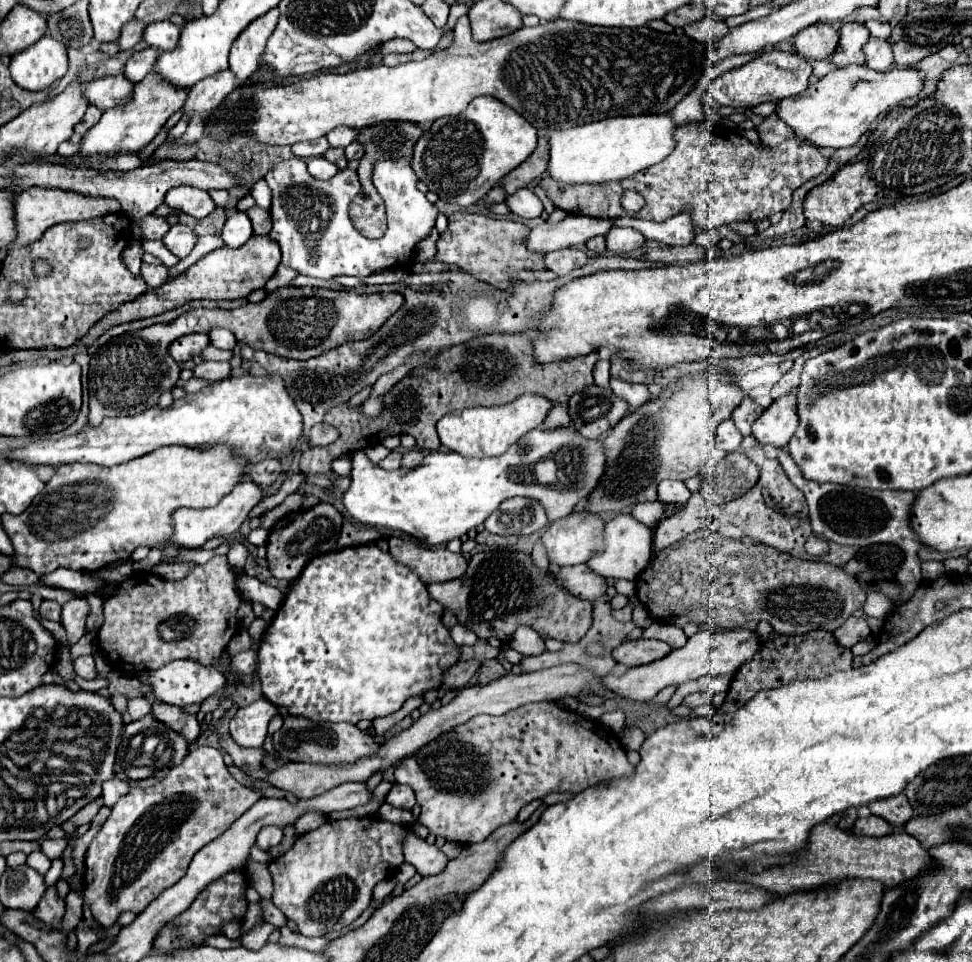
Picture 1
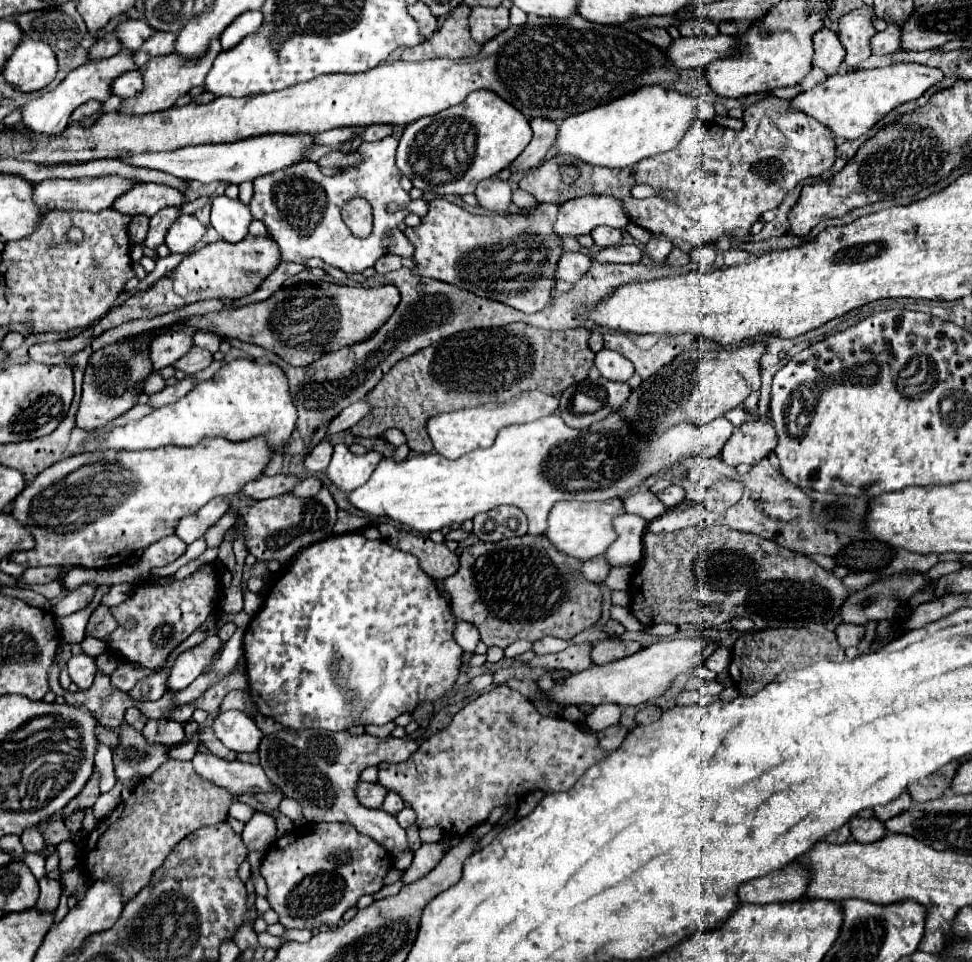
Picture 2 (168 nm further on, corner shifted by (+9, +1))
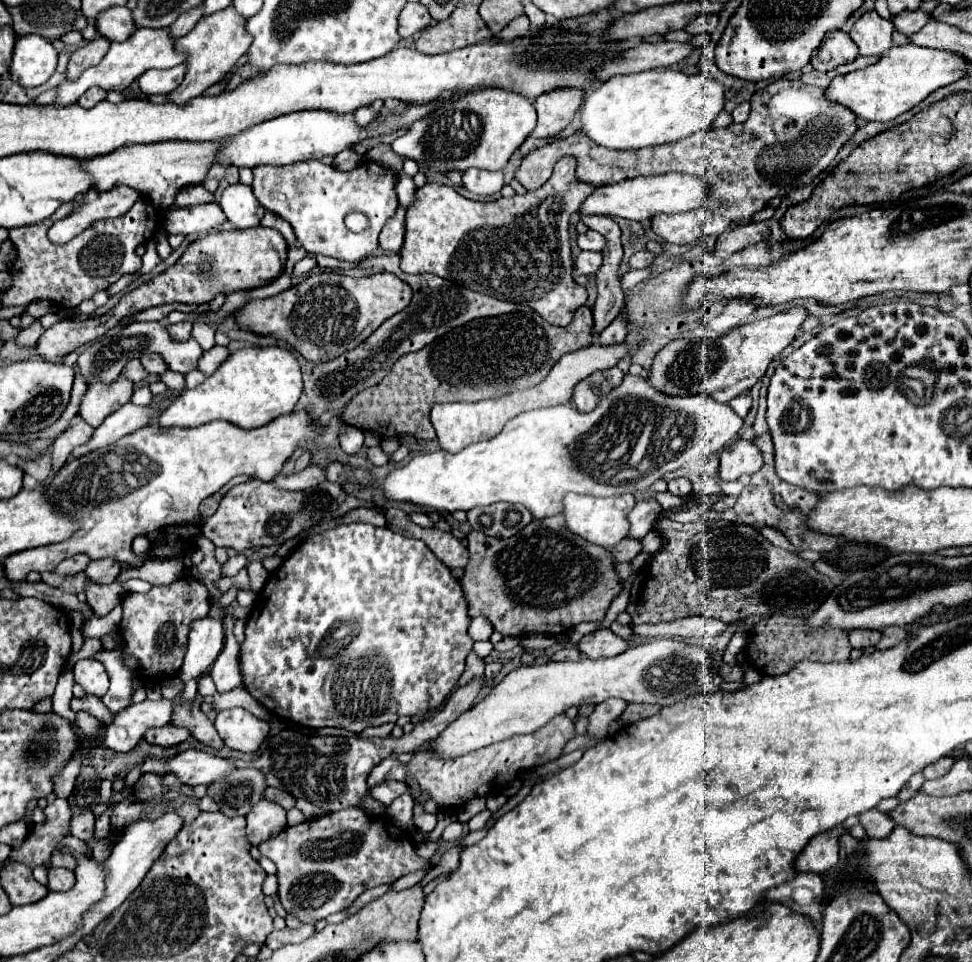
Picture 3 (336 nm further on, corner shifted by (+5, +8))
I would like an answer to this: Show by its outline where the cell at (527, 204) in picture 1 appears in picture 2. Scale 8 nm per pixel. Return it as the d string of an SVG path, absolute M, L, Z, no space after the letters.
M491 177L487 181L477 183L475 197L481 207L493 213L507 213L507 205L511 203L511 187L507 181Z

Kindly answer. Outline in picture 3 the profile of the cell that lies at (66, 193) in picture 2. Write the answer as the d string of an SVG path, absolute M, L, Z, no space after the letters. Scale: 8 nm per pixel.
M189 142L189 144L135 144L133 148L119 148L109 156L85 160L81 168L93 178L93 190L109 192L113 186L131 186L149 196L155 208L167 210L175 194L183 186L201 184L213 164L213 152L219 142Z

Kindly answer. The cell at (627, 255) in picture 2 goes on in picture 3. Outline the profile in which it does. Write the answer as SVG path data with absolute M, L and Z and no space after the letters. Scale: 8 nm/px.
M587 230L587 234L579 234L577 238L577 244L581 250L593 250L593 252L603 252L607 248L607 238L593 232L593 230Z

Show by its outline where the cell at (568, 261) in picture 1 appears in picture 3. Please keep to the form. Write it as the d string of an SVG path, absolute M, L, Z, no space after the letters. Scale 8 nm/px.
M583 250L577 258L575 258L575 270L583 276L591 276L597 272L597 268L601 266L603 256L599 252L587 252Z

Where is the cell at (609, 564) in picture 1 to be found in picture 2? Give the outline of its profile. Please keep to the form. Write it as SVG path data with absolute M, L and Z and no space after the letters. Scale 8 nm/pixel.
M623 513L615 517L613 525L617 531L617 539L605 553L607 561L613 567L639 563L639 559L643 557L643 535L647 531L647 521L639 515Z

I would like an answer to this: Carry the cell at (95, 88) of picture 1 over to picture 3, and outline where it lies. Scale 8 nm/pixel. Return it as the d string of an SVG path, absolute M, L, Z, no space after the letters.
M179 64L171 70L147 70L135 82L137 82L139 90L147 96L169 94L169 92L173 92L173 88L177 88L181 84L183 76L185 76L185 66Z

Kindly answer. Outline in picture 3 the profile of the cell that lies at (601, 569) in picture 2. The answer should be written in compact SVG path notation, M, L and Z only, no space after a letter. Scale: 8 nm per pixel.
M623 538L617 546L611 548L615 564L631 562L639 552L641 552L641 542L639 540L629 540L629 538Z

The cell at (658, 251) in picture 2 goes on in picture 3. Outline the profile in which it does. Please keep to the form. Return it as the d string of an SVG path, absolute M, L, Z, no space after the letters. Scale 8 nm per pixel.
M645 248L645 250L639 250L635 256L631 256L629 264L631 264L631 268L645 268L645 266L649 266L655 258L657 258L657 254Z

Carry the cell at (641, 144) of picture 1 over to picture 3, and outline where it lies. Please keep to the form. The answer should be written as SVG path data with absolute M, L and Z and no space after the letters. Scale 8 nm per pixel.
M647 70L639 74L613 76L597 90L585 94L581 104L581 132L587 134L595 144L601 144L609 150L639 150L647 146L661 146L669 142L677 142L681 138L691 136L693 132L705 130L713 124L715 116L723 110L723 86L715 82L707 74L687 76L675 70Z

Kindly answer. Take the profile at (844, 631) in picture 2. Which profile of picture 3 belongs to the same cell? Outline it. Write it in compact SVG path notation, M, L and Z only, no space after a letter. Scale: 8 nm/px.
M851 630L849 632L849 642L853 648L867 648L875 646L875 642L881 638L879 630Z

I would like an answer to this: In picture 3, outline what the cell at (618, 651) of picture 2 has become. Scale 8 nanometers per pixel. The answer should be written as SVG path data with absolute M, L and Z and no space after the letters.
M595 630L581 638L579 650L587 658L605 658L605 656L617 656L629 648L629 642L615 636L611 630Z

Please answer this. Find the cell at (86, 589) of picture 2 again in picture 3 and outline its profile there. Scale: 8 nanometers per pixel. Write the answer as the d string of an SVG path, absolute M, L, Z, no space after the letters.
M111 558L93 560L85 568L87 578L91 582L95 582L95 584L111 584L111 582L115 582L115 578L117 578L119 572L121 572L121 564L117 560L111 560Z

